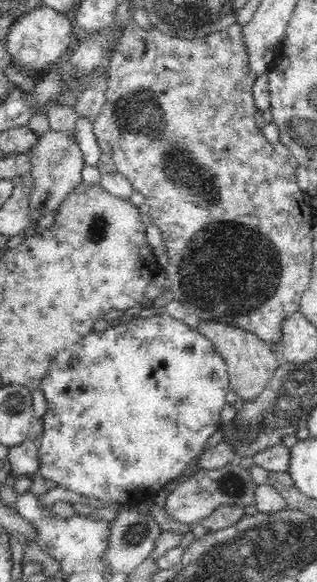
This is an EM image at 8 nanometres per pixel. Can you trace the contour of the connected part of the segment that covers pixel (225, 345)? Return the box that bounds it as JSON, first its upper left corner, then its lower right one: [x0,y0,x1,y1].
[196,319,280,401]

